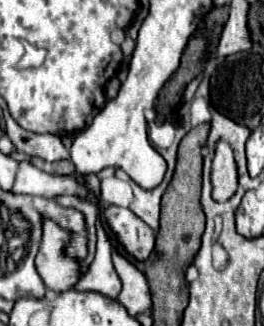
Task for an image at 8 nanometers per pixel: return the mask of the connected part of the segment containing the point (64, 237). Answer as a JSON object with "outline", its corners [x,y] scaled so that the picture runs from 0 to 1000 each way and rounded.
{"outline":[[[163,672],[163,721],[148,745],[148,776],[133,788],[140,837],[155,844],[163,868],[201,887],[208,899],[239,899],[284,880],[284,862],[307,856],[307,801],[284,801],[284,788],[254,788],[254,752],[269,745],[269,709],[239,702],[193,672]]]}

